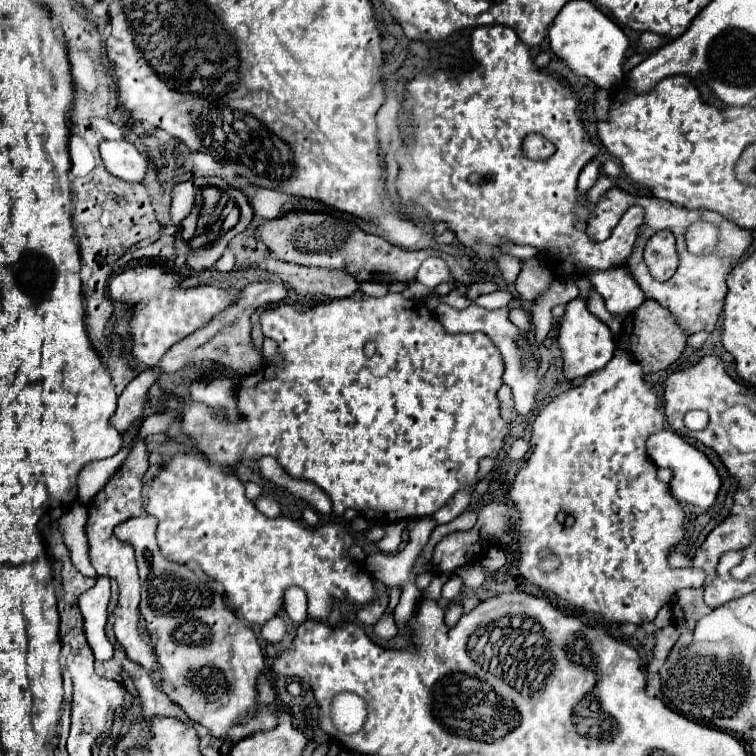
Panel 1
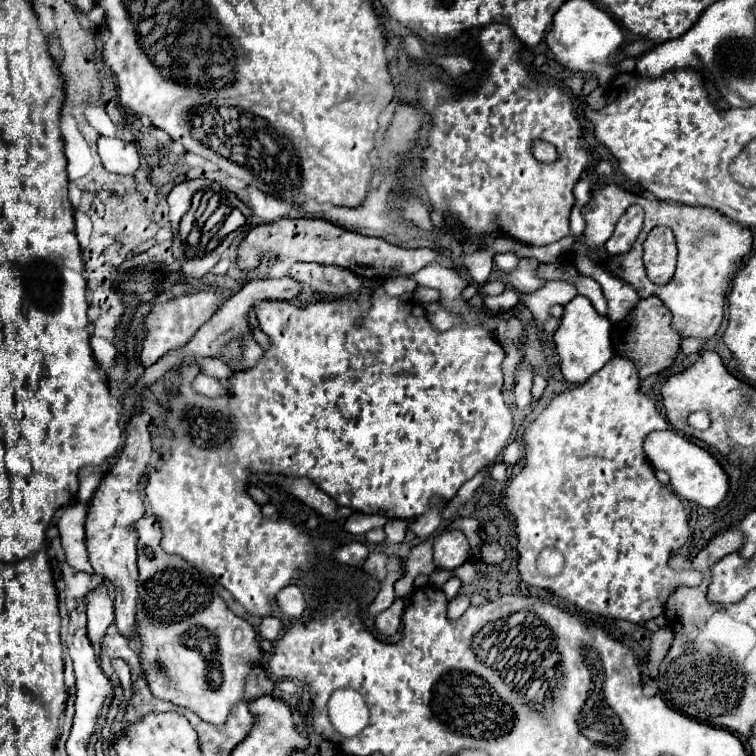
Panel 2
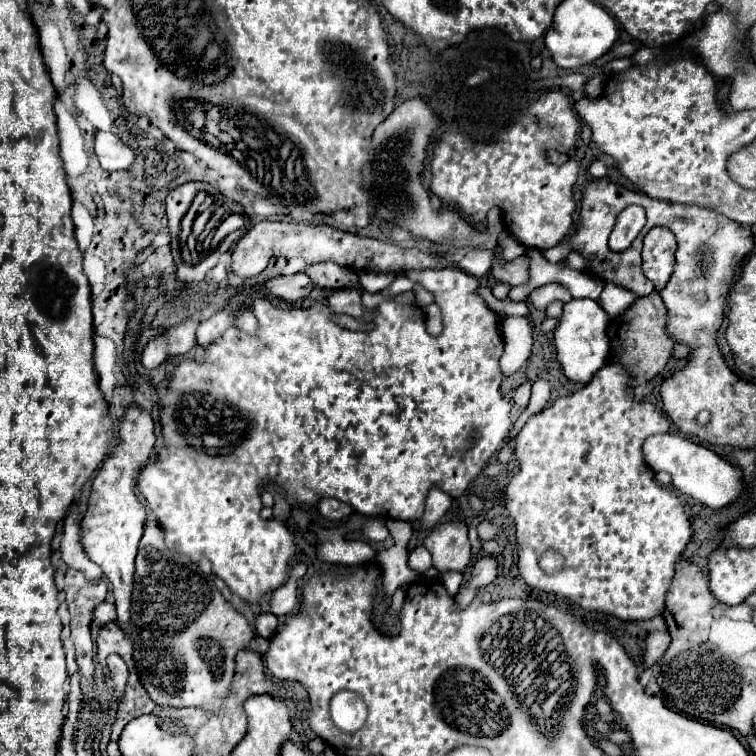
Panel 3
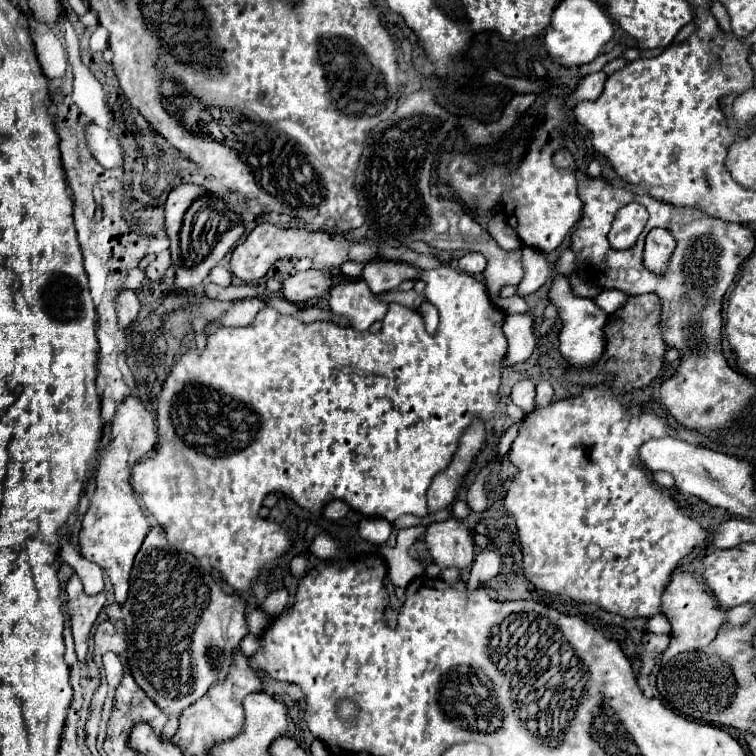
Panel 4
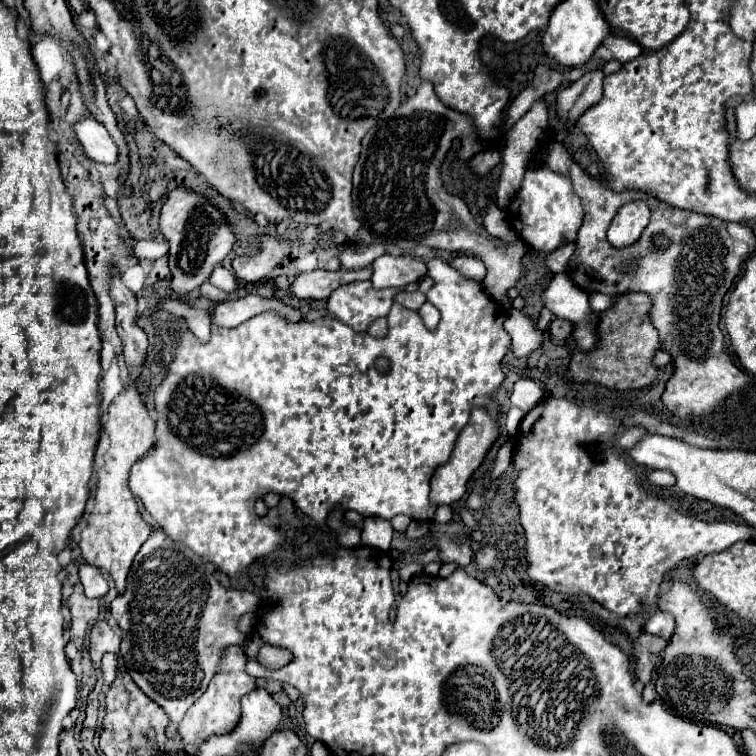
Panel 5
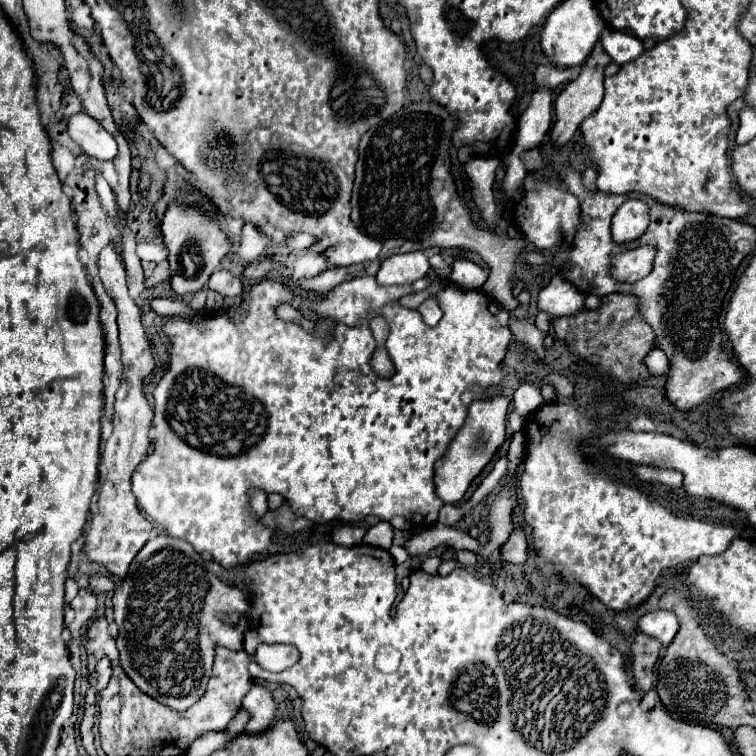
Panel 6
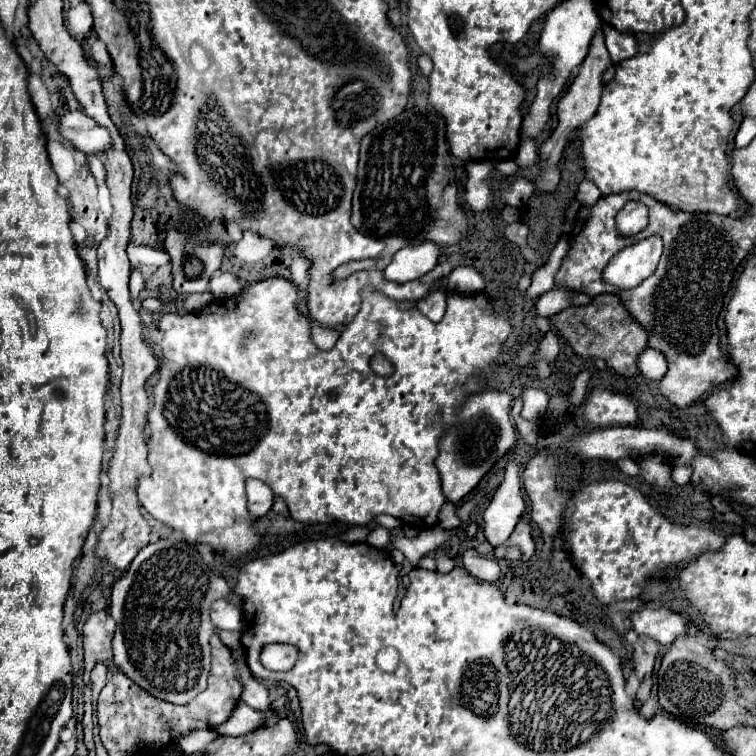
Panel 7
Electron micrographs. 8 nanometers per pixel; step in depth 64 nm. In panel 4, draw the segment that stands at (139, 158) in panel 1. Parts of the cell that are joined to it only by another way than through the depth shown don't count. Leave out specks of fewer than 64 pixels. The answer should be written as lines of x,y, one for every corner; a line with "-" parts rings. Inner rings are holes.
88,124
84,128
84,132
86,132
88,148
90,148
96,162
100,162
104,168
122,166
124,150
118,144
118,138
110,130
106,130
98,124

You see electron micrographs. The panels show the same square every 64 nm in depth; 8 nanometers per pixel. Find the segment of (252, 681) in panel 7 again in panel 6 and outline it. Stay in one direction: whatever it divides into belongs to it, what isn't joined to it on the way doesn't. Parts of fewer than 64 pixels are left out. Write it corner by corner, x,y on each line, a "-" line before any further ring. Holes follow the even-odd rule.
252,684
252,688
248,690
248,694
242,700
242,706
252,714
252,718
246,726
246,734
258,734
272,724
276,704
264,686

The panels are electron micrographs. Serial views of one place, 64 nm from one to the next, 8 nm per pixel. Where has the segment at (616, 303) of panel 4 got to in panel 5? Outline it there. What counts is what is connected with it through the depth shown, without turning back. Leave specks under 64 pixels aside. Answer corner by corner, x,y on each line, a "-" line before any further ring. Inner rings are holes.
590,294
590,308
594,312
602,312
606,308
606,304
612,302
612,296
604,296
604,294

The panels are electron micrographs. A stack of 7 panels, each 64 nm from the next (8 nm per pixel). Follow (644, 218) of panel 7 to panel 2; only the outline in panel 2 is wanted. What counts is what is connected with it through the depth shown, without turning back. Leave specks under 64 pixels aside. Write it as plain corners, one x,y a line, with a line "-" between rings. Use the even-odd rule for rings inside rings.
630,206
618,220
614,234
608,240
608,254
618,256
630,250
644,222
644,210
640,206

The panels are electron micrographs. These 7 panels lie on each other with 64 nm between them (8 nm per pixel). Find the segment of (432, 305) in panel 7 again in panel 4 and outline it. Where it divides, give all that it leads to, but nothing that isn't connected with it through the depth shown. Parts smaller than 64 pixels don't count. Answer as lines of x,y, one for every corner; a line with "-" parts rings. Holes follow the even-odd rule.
424,302
420,306
420,314
424,318
424,324
426,324
428,334
434,334
436,328
438,328
438,310
436,310
436,306
432,306
430,302

